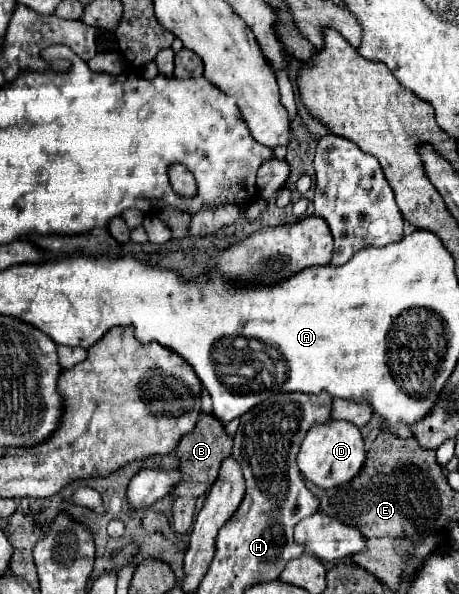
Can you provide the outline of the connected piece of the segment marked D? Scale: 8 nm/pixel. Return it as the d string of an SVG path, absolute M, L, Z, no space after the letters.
M326 421L326 423L318 423L310 427L310 431L306 433L300 445L296 461L298 461L302 475L308 481L312 481L314 485L322 489L332 489L332 487L338 487L340 483L354 479L358 471L362 469L364 457L366 457L364 441L362 441L358 427L346 421Z

